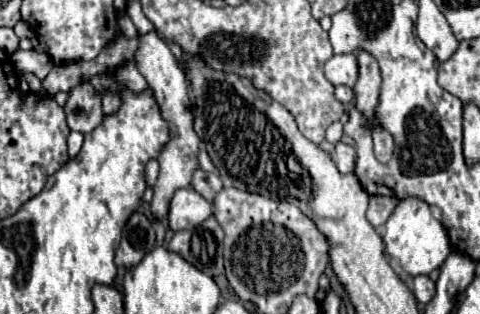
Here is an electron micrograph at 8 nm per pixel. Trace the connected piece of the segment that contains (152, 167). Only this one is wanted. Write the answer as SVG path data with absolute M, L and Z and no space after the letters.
M156 159L150 160L145 166L145 179L147 179L147 185L155 185L159 175L160 166Z

